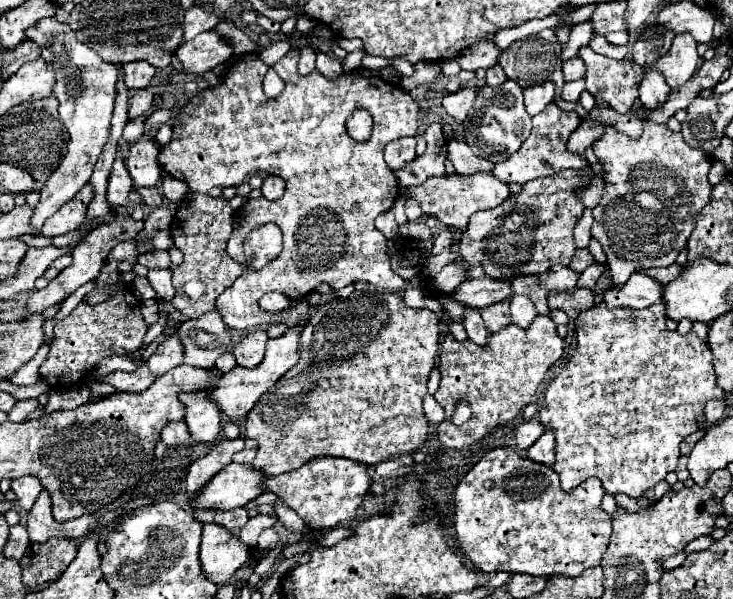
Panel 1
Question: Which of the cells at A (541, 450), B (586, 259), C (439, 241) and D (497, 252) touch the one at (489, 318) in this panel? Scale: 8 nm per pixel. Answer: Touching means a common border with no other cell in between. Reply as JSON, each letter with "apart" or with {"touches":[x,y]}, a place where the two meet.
{"A":"apart","B":"apart","C":"apart","D":"apart"}

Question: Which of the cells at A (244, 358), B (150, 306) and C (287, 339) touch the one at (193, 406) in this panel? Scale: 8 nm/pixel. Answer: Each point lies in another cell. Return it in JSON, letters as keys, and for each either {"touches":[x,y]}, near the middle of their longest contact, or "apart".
{"A":"apart","B":"apart","C":{"touches":[215,403]}}

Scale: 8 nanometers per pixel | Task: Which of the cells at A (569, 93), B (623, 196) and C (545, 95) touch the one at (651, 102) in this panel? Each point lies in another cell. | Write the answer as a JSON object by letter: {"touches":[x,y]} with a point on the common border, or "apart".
{"A":"apart","B":{"touches":[641,103]},"C":"apart"}

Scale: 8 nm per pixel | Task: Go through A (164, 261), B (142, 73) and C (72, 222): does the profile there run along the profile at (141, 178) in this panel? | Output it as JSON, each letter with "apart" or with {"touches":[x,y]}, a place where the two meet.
{"A":"apart","B":"apart","C":"apart"}

